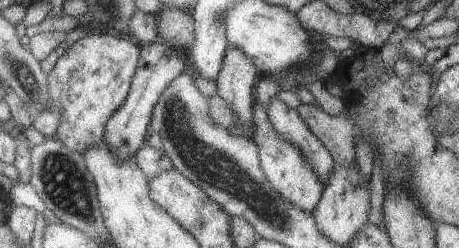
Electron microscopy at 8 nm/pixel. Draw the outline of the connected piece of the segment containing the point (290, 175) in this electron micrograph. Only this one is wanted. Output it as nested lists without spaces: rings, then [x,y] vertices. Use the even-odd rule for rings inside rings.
[[[256,100],[254,108],[254,136],[252,140],[258,147],[258,152],[260,153],[259,162],[263,168],[264,174],[271,182],[274,190],[277,190],[283,199],[302,207],[305,211],[314,212],[326,185],[324,181],[319,179],[318,173],[314,170],[311,162],[303,155],[303,152],[299,148],[296,148],[294,143],[291,143],[289,140],[284,140],[283,137],[275,131],[273,124],[268,118],[266,105],[263,105],[263,103],[258,100]]]

